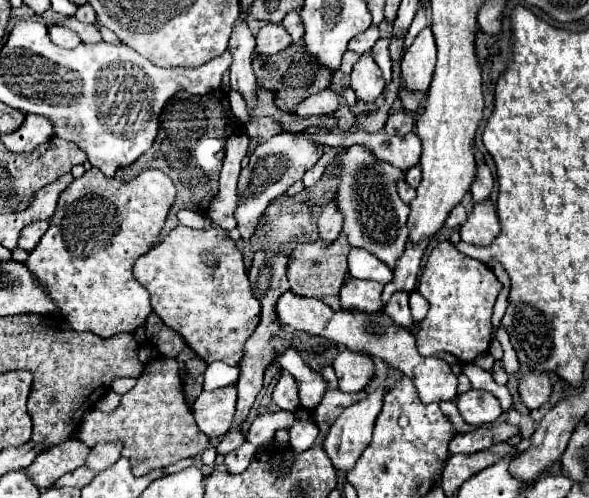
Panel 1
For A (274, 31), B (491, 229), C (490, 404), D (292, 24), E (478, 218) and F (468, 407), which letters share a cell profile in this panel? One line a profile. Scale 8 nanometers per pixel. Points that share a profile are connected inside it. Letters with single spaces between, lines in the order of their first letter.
A
B E
C F
D

